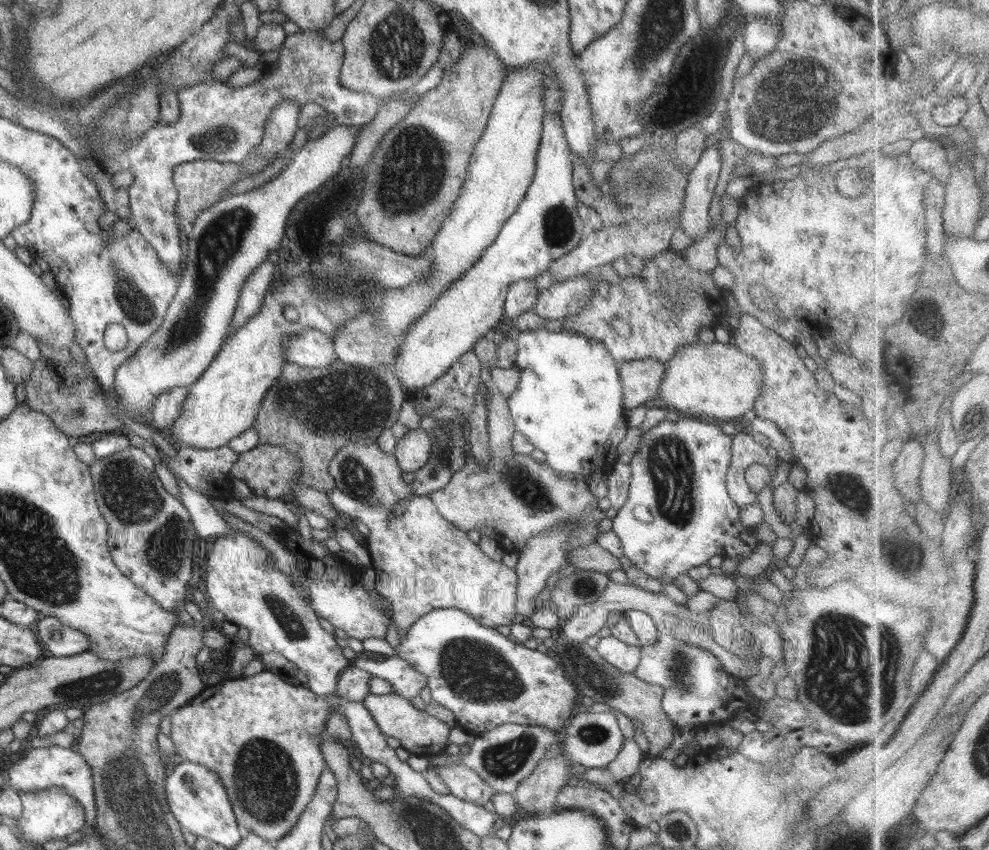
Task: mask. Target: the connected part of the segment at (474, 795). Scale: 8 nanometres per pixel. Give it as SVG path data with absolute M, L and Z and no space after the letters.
M430 764L431 769L442 777L448 790L464 802L471 802L483 806L497 792L486 784L481 776L478 776L467 766L456 764L441 766Z

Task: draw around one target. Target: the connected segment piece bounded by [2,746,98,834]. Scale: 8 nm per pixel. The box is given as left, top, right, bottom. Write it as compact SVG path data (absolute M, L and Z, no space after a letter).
M47 746L46 748L32 748L28 755L21 761L9 765L2 770L7 780L7 785L18 792L32 792L52 787L66 789L84 809L84 832L94 833L96 826L97 808L95 805L95 792L93 789L93 776L87 760L73 748L60 748L59 746Z

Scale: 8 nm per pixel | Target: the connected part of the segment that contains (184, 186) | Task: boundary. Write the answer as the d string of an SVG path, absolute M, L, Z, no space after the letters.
M195 160L178 164L172 171L172 180L178 191L176 216L180 220L179 226L187 229L201 211L220 201L223 198L223 192L226 192L238 180L243 179L241 164L221 163L213 160Z

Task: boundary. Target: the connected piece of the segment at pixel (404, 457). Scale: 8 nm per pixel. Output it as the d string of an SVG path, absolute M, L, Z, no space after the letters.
M410 429L397 442L395 457L402 472L416 473L430 460L434 439L426 429Z

